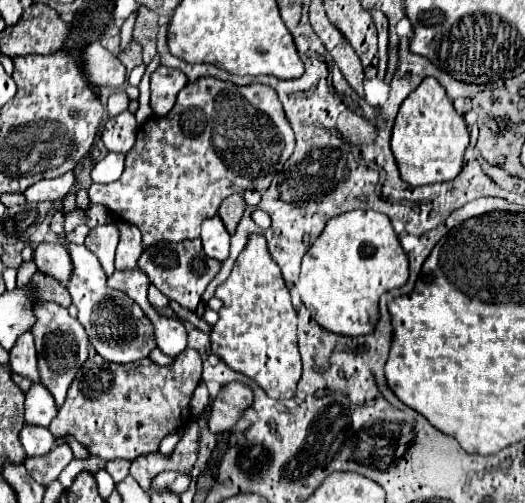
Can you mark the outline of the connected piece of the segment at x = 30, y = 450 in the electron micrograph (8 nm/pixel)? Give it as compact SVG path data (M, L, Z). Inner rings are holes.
M24 426L20 432L20 442L28 458L32 456L46 456L56 446L56 438L50 434L48 428L40 426Z

